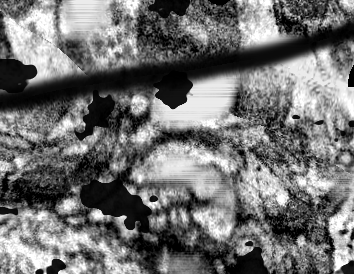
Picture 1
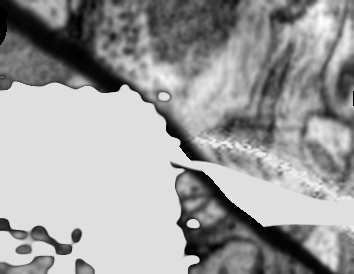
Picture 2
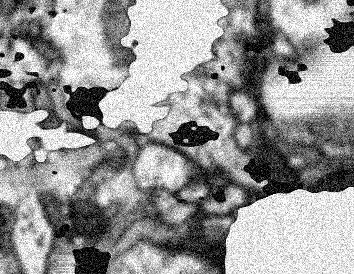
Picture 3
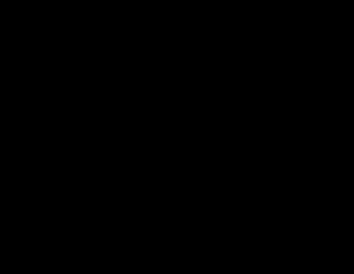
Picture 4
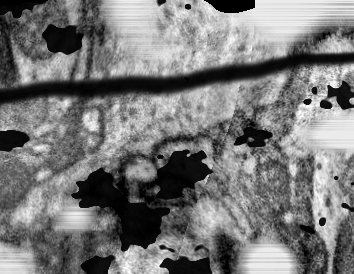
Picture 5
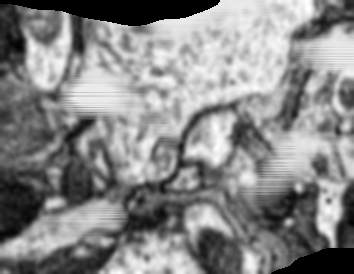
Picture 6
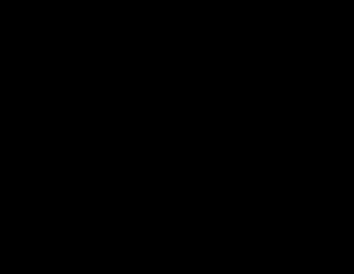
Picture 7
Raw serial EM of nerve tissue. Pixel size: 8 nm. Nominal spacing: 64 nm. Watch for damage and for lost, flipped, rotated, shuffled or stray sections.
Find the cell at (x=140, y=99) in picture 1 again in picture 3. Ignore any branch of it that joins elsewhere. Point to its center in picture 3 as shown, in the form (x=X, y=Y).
(x=242, y=132)

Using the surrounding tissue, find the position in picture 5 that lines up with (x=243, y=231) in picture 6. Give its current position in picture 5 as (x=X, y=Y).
(x=249, y=225)

